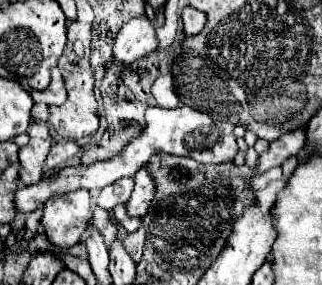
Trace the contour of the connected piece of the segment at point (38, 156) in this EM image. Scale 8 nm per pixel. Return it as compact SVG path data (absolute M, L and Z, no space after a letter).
M33 120L29 124L29 144L25 144L19 150L19 164L21 164L21 174L19 174L19 184L21 186L31 186L37 184L43 178L43 162L49 154L49 148L53 144L49 128L41 120Z

